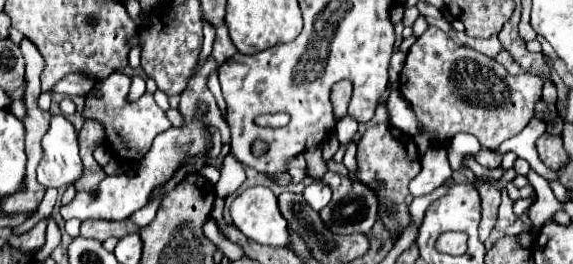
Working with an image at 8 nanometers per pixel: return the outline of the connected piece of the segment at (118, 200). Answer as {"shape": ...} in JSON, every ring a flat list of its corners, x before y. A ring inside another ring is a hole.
{"shape":[[205,107,199,109,199,115,183,129,167,129,163,133,159,133,155,139,157,143,151,145,151,149,145,153,143,161,141,161,141,167,137,169,135,175,107,175,99,187,91,193,87,191,79,191,75,195,75,199,69,203,69,205,63,205,61,207,61,215,63,219,71,219,71,217,77,217,77,219,105,219,105,221,125,221,131,213,135,213,137,209,141,209,145,203,147,203,147,197,151,195,151,191,165,183,165,179,169,179,169,175,173,175,175,167,179,167,181,161,185,161,187,157,187,149,193,149,193,151,201,151,203,145,203,139,205,139,205,125,199,121,201,113,205,111]]}

